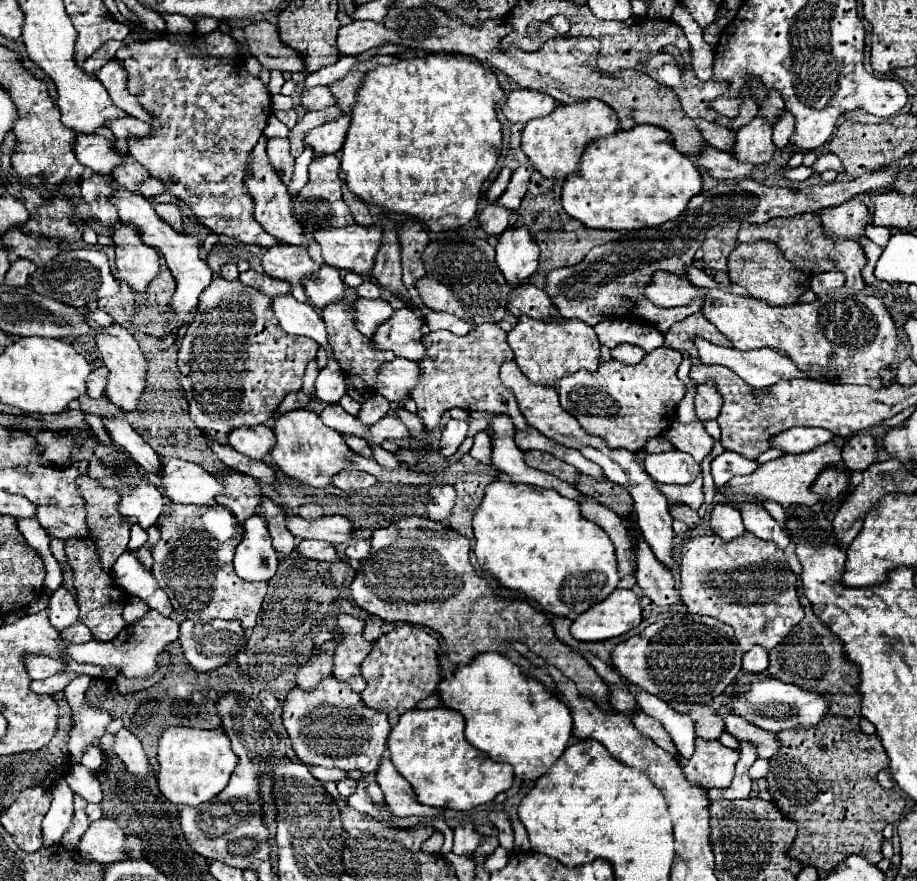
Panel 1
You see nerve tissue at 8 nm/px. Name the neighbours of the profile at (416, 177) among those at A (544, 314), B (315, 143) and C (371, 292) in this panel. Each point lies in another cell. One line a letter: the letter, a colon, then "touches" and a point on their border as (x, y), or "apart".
A: apart
B: touches (345, 131)
C: apart

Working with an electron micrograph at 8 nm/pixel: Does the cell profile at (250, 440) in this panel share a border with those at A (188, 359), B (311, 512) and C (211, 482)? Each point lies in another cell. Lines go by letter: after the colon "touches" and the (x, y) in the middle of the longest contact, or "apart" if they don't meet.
A: touches (243, 426)
B: apart
C: apart

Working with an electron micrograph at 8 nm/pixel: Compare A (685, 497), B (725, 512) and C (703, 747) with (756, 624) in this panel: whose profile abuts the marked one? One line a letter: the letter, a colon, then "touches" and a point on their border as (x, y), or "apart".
A: apart
B: touches (724, 540)
C: apart

